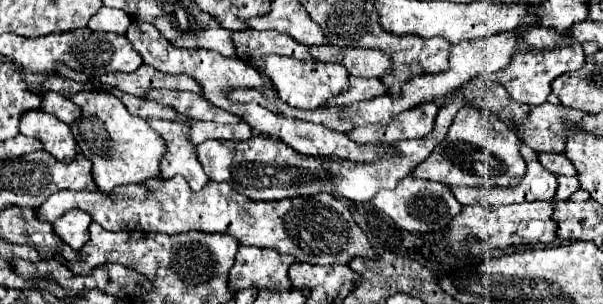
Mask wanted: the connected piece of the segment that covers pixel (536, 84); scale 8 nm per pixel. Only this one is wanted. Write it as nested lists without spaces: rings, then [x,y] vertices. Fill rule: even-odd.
[[[564,42],[560,44],[560,50],[552,50],[552,52],[518,52],[512,60],[512,64],[508,64],[504,70],[498,70],[496,74],[490,74],[490,76],[484,76],[484,82],[498,82],[506,88],[506,92],[510,94],[510,98],[514,102],[522,102],[522,104],[532,104],[532,106],[538,106],[538,104],[544,104],[548,100],[548,94],[550,94],[550,84],[554,78],[558,78],[560,74],[564,72],[572,72],[572,70],[580,70],[580,66],[584,66],[584,52],[582,52],[582,46],[578,42]]]

